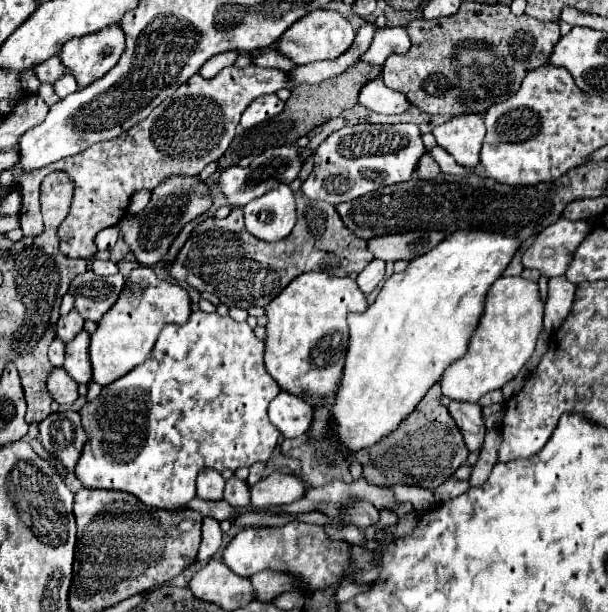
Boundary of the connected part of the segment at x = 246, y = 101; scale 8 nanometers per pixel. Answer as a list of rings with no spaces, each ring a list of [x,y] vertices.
[[[229,66],[211,80],[195,74],[191,82],[179,86],[179,90],[175,90],[171,98],[165,98],[155,108],[155,114],[151,114],[151,118],[145,118],[143,122],[139,122],[139,126],[133,126],[131,130],[127,130],[127,134],[93,144],[75,156],[57,160],[45,168],[35,170],[35,174],[23,176],[19,182],[23,190],[23,234],[35,236],[43,232],[39,184],[49,172],[65,170],[75,182],[75,194],[69,216],[57,228],[61,250],[67,258],[89,260],[97,252],[97,232],[107,226],[119,224],[135,192],[153,190],[169,176],[199,174],[209,162],[223,156],[223,152],[229,148],[231,140],[235,138],[239,118],[243,110],[251,104],[251,100],[263,94],[275,94],[281,88],[291,88],[291,78],[289,72],[277,68],[247,66],[247,70],[239,70],[235,66]]]

